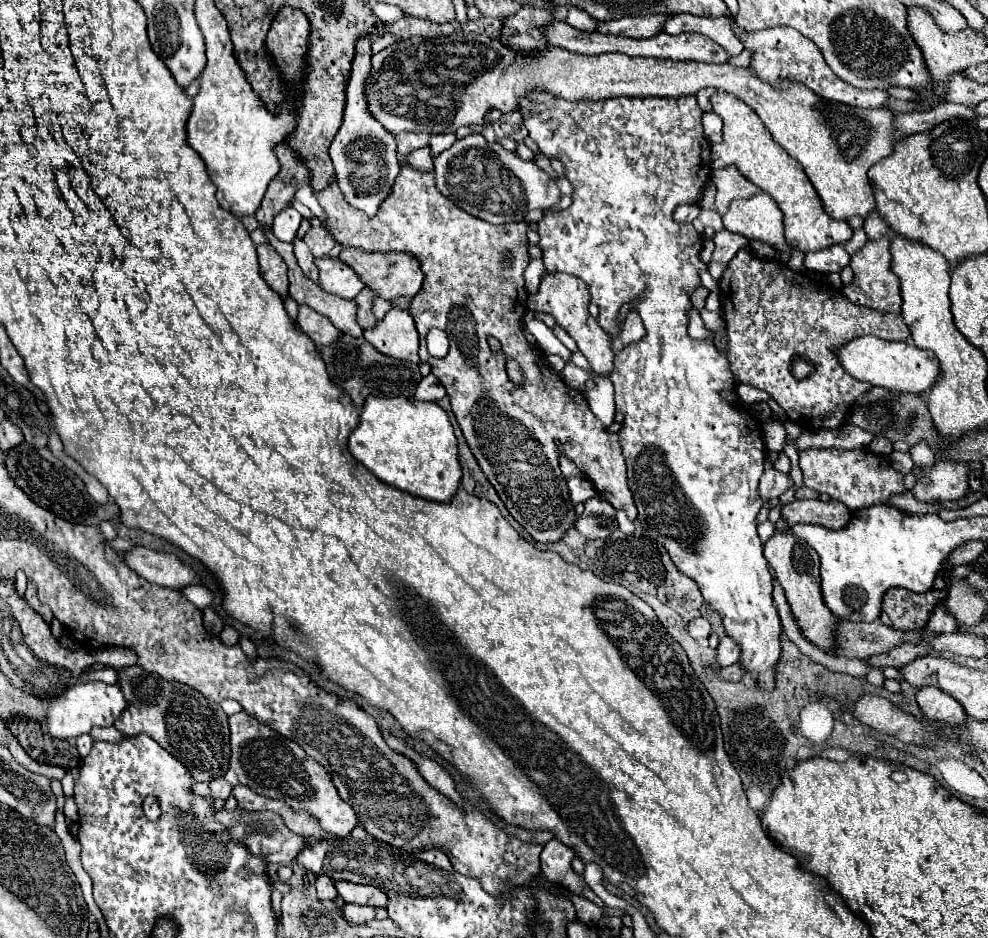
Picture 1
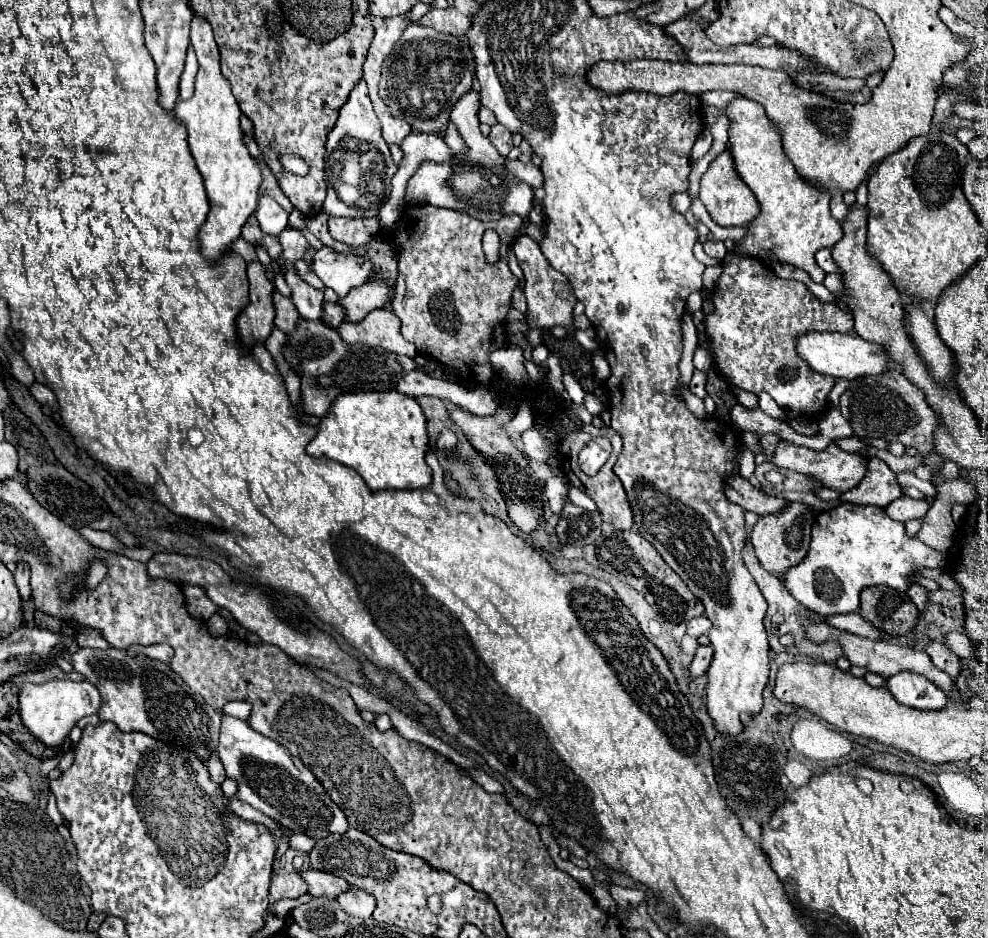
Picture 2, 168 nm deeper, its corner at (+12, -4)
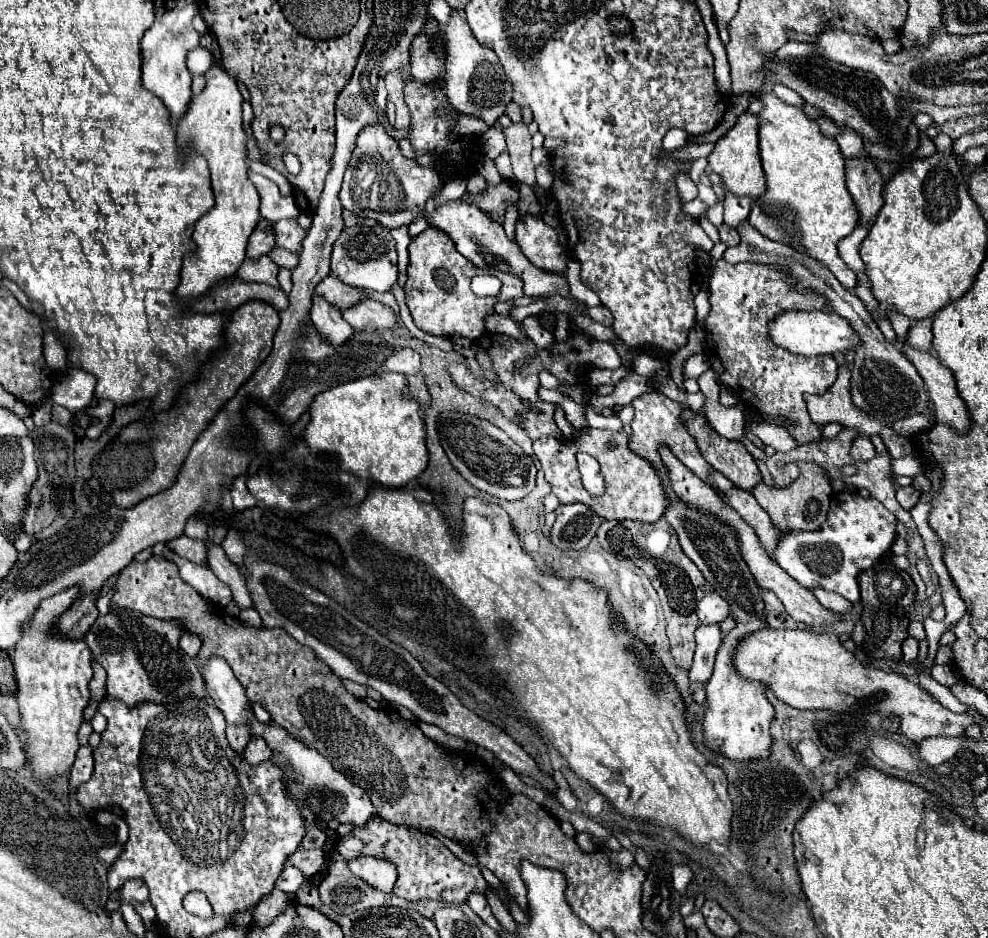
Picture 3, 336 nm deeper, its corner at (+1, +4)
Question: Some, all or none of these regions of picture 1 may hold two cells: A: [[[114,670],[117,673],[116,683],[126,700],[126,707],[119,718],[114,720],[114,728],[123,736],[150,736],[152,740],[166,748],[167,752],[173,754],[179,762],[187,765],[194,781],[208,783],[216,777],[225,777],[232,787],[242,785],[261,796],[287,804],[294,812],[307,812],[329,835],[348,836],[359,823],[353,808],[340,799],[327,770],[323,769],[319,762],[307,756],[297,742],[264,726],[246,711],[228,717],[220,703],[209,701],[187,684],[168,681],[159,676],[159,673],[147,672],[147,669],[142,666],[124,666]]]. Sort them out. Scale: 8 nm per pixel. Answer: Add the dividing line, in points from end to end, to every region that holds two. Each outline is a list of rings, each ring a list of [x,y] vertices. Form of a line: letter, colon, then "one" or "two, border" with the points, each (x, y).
A: two, border (228, 717), (230, 759), (224, 776)

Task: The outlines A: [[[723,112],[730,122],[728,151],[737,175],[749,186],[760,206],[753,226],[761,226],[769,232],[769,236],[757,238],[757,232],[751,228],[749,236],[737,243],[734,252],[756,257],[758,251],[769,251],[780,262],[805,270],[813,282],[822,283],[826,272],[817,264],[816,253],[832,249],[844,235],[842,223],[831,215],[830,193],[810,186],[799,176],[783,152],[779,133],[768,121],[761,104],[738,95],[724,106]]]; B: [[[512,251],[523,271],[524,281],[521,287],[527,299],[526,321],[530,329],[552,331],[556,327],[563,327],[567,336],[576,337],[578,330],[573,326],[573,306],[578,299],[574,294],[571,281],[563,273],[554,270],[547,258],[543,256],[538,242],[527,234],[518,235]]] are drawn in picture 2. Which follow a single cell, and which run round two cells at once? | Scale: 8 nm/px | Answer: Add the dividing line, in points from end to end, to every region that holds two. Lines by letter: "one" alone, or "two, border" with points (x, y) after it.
A: one
B: one

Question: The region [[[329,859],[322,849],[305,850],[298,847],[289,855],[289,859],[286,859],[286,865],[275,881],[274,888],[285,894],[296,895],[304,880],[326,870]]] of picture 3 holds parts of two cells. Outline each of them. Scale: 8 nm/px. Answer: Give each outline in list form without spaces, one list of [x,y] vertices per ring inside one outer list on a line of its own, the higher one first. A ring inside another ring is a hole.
[[[298,847],[295,852],[289,855],[289,859],[286,859],[286,864],[292,864],[292,866],[302,871],[306,879],[310,879],[315,874],[326,870],[327,865],[329,865],[329,859],[322,849],[312,848],[305,850]]]
[[[287,863],[275,881],[274,888],[285,894],[296,895],[301,884],[307,880],[302,871]]]

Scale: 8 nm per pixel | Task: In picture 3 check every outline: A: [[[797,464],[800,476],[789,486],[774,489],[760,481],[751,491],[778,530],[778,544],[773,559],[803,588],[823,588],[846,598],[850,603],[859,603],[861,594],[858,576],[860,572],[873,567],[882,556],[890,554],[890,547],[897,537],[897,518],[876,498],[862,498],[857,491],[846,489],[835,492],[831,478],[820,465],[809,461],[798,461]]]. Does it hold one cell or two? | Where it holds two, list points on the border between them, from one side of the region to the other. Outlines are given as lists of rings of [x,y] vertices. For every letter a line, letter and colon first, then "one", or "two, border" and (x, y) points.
A: two, border (835, 492), (830, 496), (825, 520), (815, 530), (793, 528), (778, 530)

